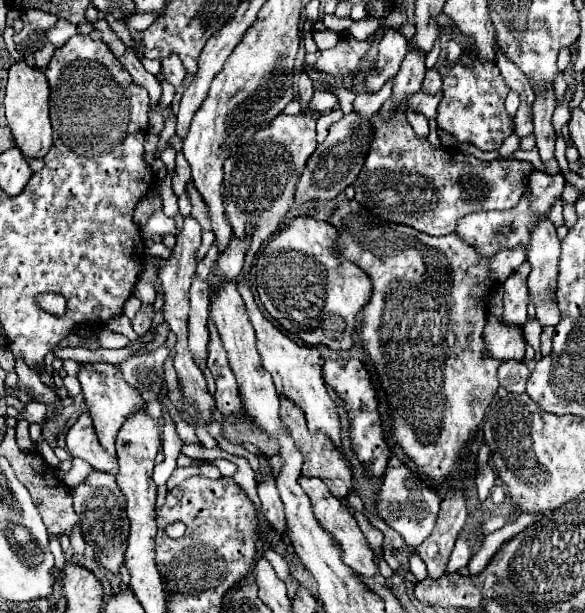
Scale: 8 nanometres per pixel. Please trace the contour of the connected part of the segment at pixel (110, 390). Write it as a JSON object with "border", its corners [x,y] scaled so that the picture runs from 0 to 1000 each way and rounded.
{"border":[[[147,591],[147,594],[140,594],[137,604],[133,604],[133,620],[140,626],[144,656],[154,669],[157,685],[161,685],[161,698],[164,698],[164,708],[168,708],[174,731],[181,737],[198,741],[198,734],[195,734],[198,705],[205,701],[205,692],[212,692],[212,679],[219,679],[219,672],[229,672],[232,666],[239,666],[239,659],[246,659],[246,653],[239,649],[239,639],[209,617],[205,597],[181,594],[181,591],[164,591],[164,594]]]}

